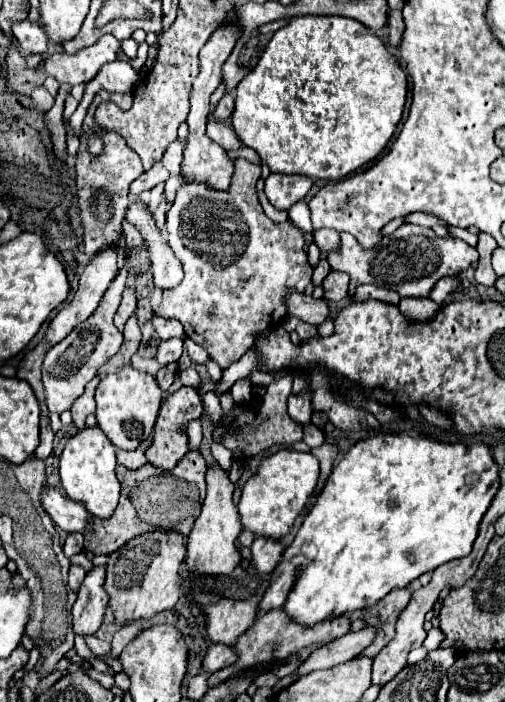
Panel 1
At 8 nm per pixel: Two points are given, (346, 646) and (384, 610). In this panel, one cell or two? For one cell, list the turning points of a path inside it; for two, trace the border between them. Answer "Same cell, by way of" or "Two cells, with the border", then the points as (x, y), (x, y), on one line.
Two cells, with the border (361, 655), (363, 651), (366, 651), (366, 648), (370, 647), (370, 644), (374, 643), (379, 634), (378, 628), (364, 626)

